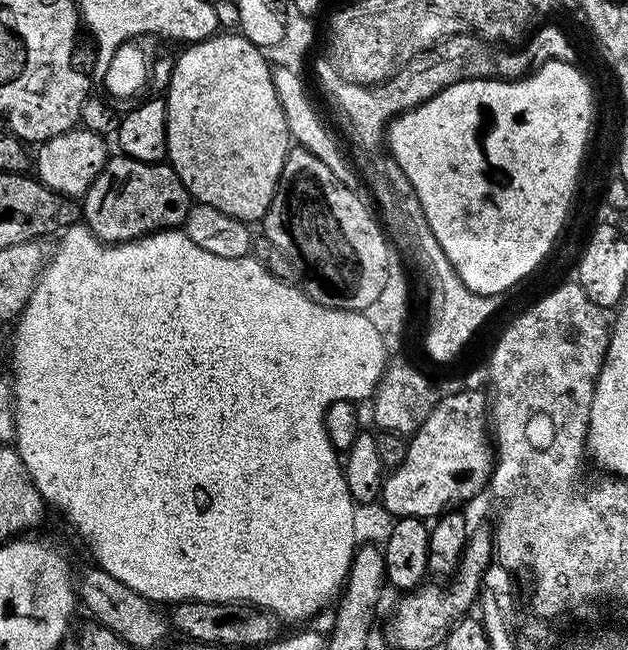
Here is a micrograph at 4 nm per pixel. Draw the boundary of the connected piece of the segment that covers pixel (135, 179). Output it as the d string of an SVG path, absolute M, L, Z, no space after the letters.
M112 154L82 198L82 220L104 243L121 244L139 236L179 229L193 203L171 164L138 162L123 154Z

